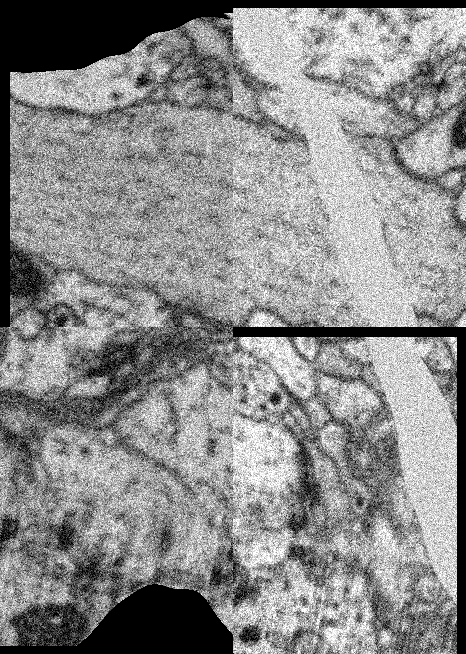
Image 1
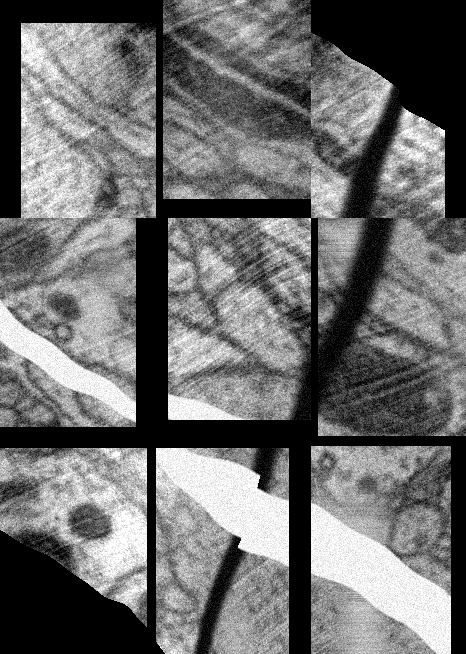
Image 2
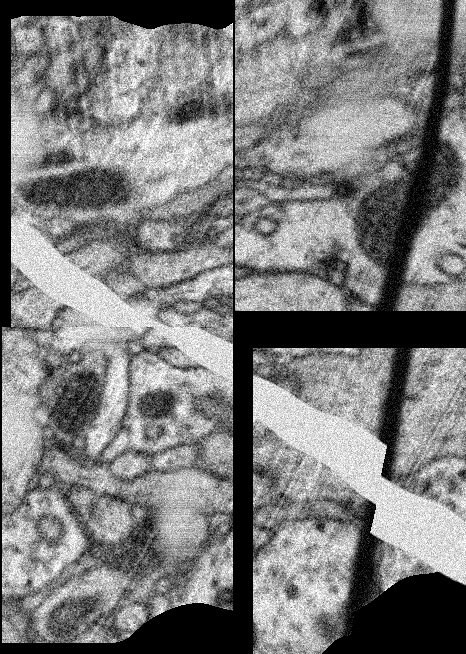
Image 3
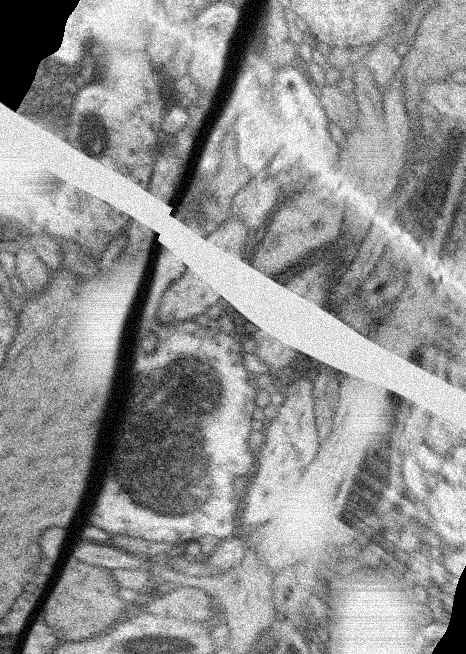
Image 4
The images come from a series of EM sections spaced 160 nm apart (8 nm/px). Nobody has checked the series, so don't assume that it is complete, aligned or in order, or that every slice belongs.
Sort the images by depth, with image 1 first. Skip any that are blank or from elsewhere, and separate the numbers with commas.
1, 3, 2, 4

